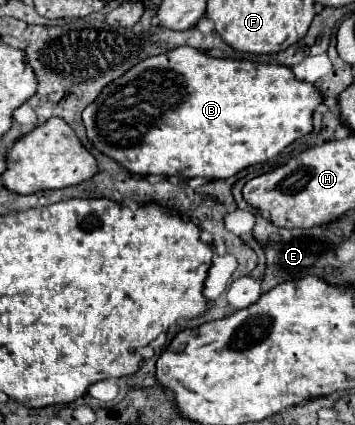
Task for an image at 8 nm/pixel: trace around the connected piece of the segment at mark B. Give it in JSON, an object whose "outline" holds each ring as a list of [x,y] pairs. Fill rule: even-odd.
{"outline":[[[184,45],[148,57],[112,81],[98,99],[84,109],[82,121],[92,145],[132,173],[228,179],[250,165],[276,157],[292,141],[308,135],[312,131],[312,113],[322,101],[324,95],[320,89],[296,79],[290,67],[220,59]]]}

